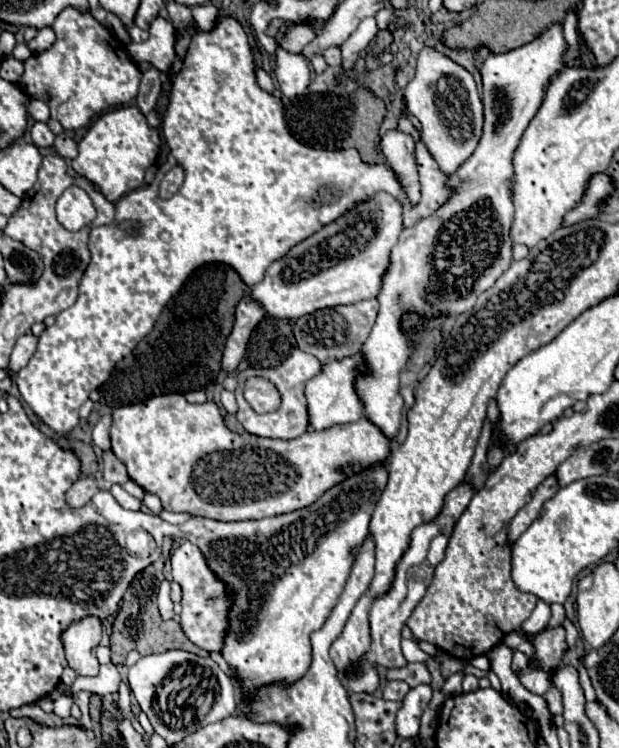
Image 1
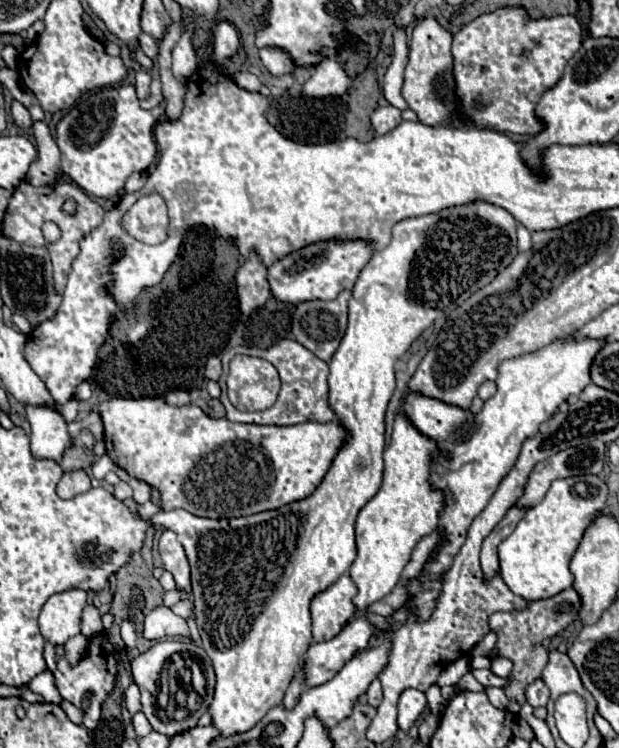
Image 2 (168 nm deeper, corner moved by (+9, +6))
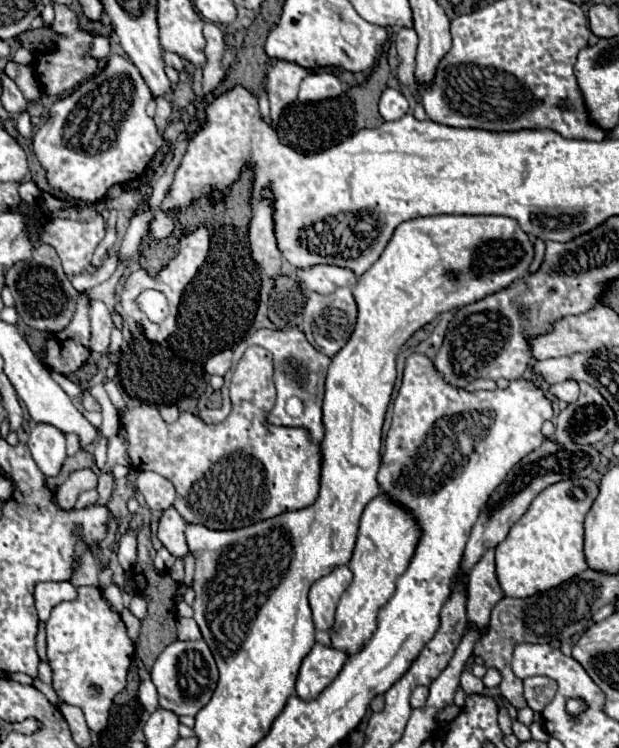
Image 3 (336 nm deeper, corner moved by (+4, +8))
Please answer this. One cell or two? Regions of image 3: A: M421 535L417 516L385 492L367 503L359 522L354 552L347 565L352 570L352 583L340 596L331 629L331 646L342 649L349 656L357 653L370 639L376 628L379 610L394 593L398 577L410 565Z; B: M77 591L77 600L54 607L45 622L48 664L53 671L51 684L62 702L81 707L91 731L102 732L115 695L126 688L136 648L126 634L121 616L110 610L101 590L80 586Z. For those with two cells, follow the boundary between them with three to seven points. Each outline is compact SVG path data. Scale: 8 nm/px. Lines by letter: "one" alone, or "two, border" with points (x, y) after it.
A: one
B: one

